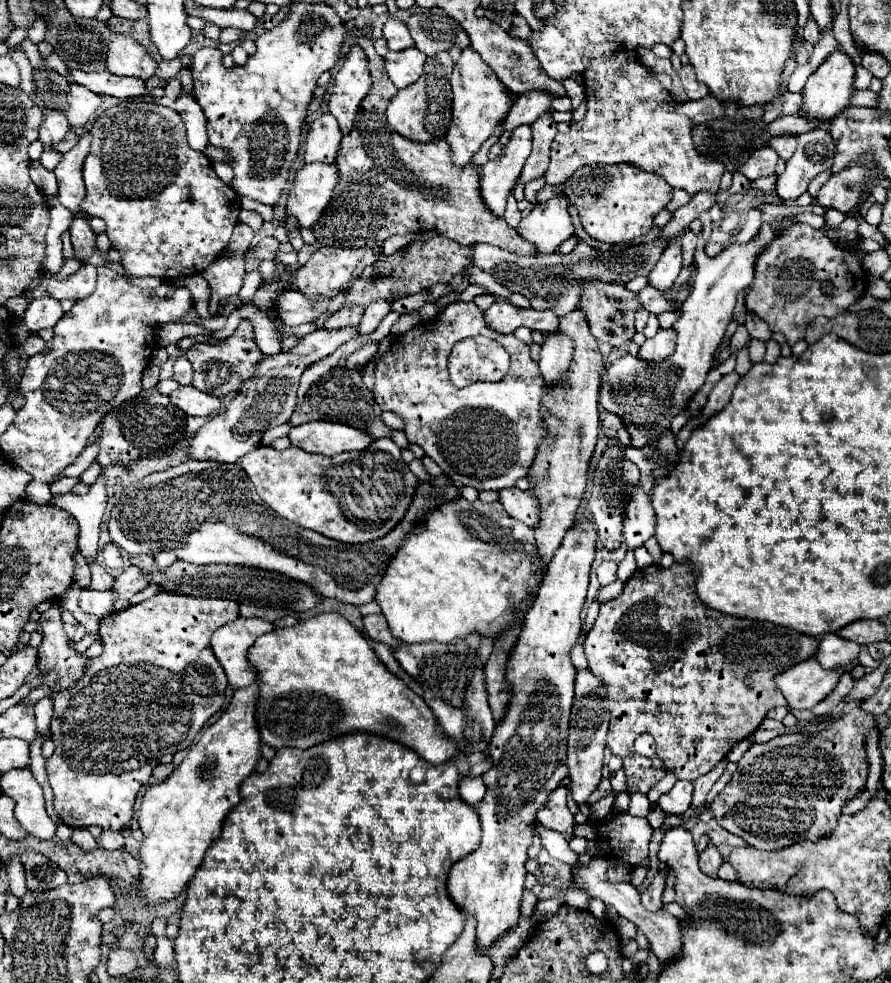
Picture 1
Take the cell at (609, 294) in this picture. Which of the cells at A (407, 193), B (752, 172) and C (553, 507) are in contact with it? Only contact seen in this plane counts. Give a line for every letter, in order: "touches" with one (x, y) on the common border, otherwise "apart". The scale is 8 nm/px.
A: apart
B: apart
C: touches (588, 324)

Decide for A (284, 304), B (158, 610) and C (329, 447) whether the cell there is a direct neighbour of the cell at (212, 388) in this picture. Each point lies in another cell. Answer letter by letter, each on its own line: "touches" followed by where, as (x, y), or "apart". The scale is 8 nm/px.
A: apart
B: apart
C: apart

